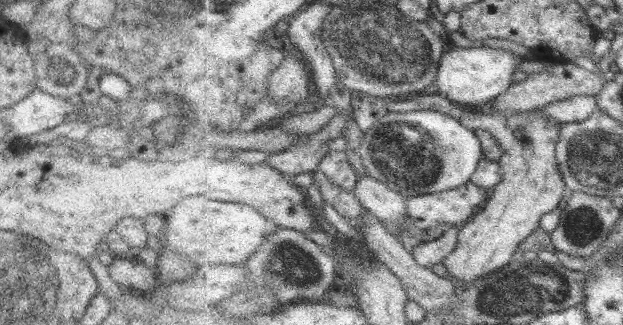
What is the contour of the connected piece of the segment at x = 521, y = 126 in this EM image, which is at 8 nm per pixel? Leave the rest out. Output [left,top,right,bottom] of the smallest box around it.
[419,94,571,284]

